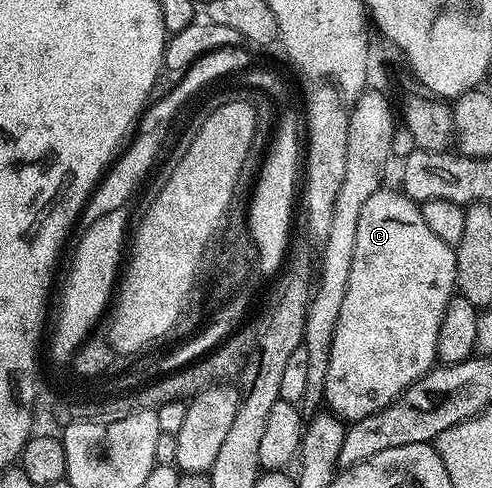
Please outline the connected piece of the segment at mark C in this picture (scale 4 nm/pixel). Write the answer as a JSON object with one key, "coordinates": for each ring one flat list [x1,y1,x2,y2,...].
{"coordinates":[[383,186,376,194,372,194,372,198,364,202,364,211,360,213,360,222,356,226,356,254,352,254,352,274,348,274,348,290,344,293,344,303,340,305,340,318,336,318,336,334,332,334,332,354,328,354,328,378,324,400,329,411,346,422,368,418,368,414,376,414,394,403,408,386,415,384,424,373,435,367,440,322,444,318,444,310,448,302,455,295,457,283,454,248,440,242,440,238,432,234,432,230,424,222,421,207,407,198,405,192,401,190,393,192,389,186]]}

